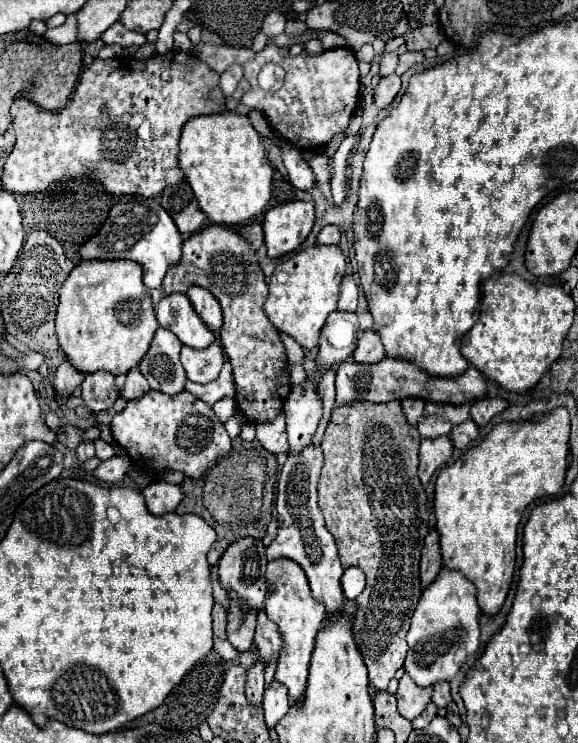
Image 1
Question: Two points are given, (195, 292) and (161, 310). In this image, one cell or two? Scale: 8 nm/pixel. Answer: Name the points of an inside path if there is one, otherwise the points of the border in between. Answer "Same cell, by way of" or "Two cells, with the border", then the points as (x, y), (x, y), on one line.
Two cells, with the border (186, 294), (200, 319), (203, 319), (210, 329), (218, 333)

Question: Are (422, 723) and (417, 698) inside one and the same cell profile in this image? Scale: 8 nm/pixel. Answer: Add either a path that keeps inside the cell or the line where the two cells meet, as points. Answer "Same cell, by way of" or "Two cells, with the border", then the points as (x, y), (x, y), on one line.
Two cells, with the border (412, 722), (417, 720), (417, 718), (420, 717), (420, 715), (427, 709), (427, 706), (432, 702)

